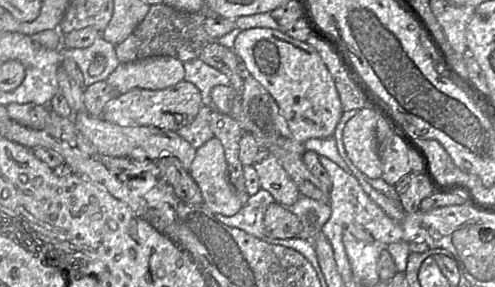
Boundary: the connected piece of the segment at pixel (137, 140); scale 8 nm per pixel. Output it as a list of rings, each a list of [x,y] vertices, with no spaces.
[[[74,112],[71,118],[76,128],[96,147],[99,156],[131,158],[135,160],[156,161],[164,156],[174,156],[189,170],[196,155],[194,148],[176,131],[163,130],[153,126],[120,126],[92,117],[84,112]]]

